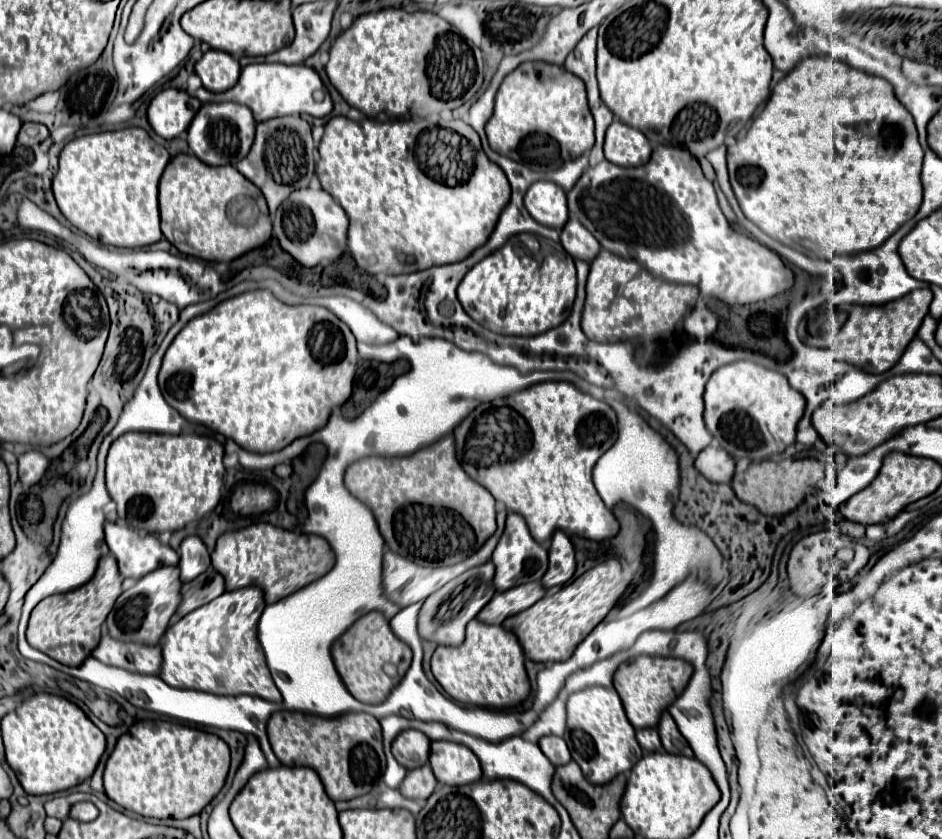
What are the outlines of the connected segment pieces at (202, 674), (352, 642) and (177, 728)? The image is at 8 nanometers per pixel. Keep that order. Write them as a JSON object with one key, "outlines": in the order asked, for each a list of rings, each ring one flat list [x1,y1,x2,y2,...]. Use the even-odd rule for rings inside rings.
{"outlines":[[[244,587,222,593,170,625,160,641,164,653,160,677,178,689,198,689,216,695,248,693,282,703,256,637,256,625,264,607,264,591,260,587]],[[372,611,364,617,360,617,334,645,332,645,332,659,334,659,334,665,346,685,346,689,362,703,382,703,390,689,394,689,398,685,398,681,404,677,404,673,408,671,410,663,412,663,412,651,406,643,402,643,390,629,390,623,388,619,380,613,380,611],[388,667,394,667,396,671,394,673,388,673]],[[138,721,118,739,106,761,104,789,114,803,142,817,186,819,216,797,228,769,230,749,218,735,172,721]]]}

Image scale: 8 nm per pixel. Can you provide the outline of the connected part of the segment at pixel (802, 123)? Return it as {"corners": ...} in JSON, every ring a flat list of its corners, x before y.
{"corners":[[816,55,816,57,802,59,782,81,778,81,764,111,754,119,754,123,744,133,744,137,740,137,734,147,728,147,728,171,730,171,730,183,732,183,732,189,740,203,740,209,766,235,778,239,780,243,784,243,792,249,804,251,806,255,814,257,816,253,812,253,804,247,804,241,808,239,820,247,820,253,826,259,832,259,834,255,850,255,850,253,870,251,870,249,882,245,902,223,910,221,916,215,916,211,922,203,922,183,920,183,922,157,924,157,924,151,918,143,918,131,916,131,914,119,906,111,906,107,896,99,894,87,886,79,864,73,860,69,854,69,838,59,832,59,830,55]]}

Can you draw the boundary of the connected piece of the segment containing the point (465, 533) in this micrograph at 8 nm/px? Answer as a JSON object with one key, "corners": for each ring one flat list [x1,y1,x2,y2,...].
{"corners":[[446,435,406,457,364,457,346,469,344,483,356,499,370,507,376,517,380,535,384,537,390,551,396,551,398,555,426,567,454,565,464,561,468,555,476,553,496,531,494,497,480,483,466,475,456,459,452,435]]}

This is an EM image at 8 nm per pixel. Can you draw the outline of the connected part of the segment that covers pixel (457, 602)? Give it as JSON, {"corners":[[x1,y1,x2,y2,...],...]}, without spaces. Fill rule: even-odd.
{"corners":[[488,561,484,565,472,567,470,571,462,573,460,577,446,583,436,593,432,593,420,609,420,635,422,635,422,639,434,641,438,645,460,645,464,641,466,623,472,621,478,615,478,611,496,593,492,579,494,579,494,565]]}

